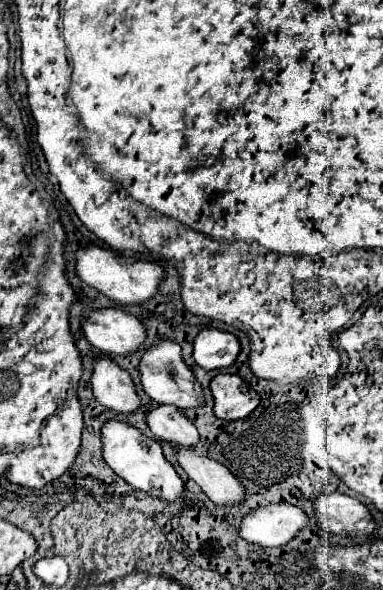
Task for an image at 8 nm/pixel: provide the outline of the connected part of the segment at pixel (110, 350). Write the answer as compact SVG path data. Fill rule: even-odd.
M122 308L90 310L80 324L84 338L110 358L138 352L146 338L142 322Z

